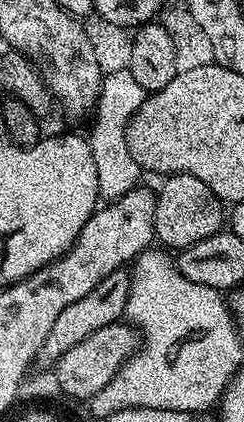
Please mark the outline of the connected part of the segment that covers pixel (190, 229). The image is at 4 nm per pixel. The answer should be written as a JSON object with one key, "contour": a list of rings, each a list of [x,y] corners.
{"contour":[[[172,173],[164,181],[167,182],[157,189],[155,199],[155,235],[160,246],[182,251],[193,243],[201,243],[201,239],[209,239],[209,235],[224,228],[224,202],[213,195],[201,179],[188,173]]]}

